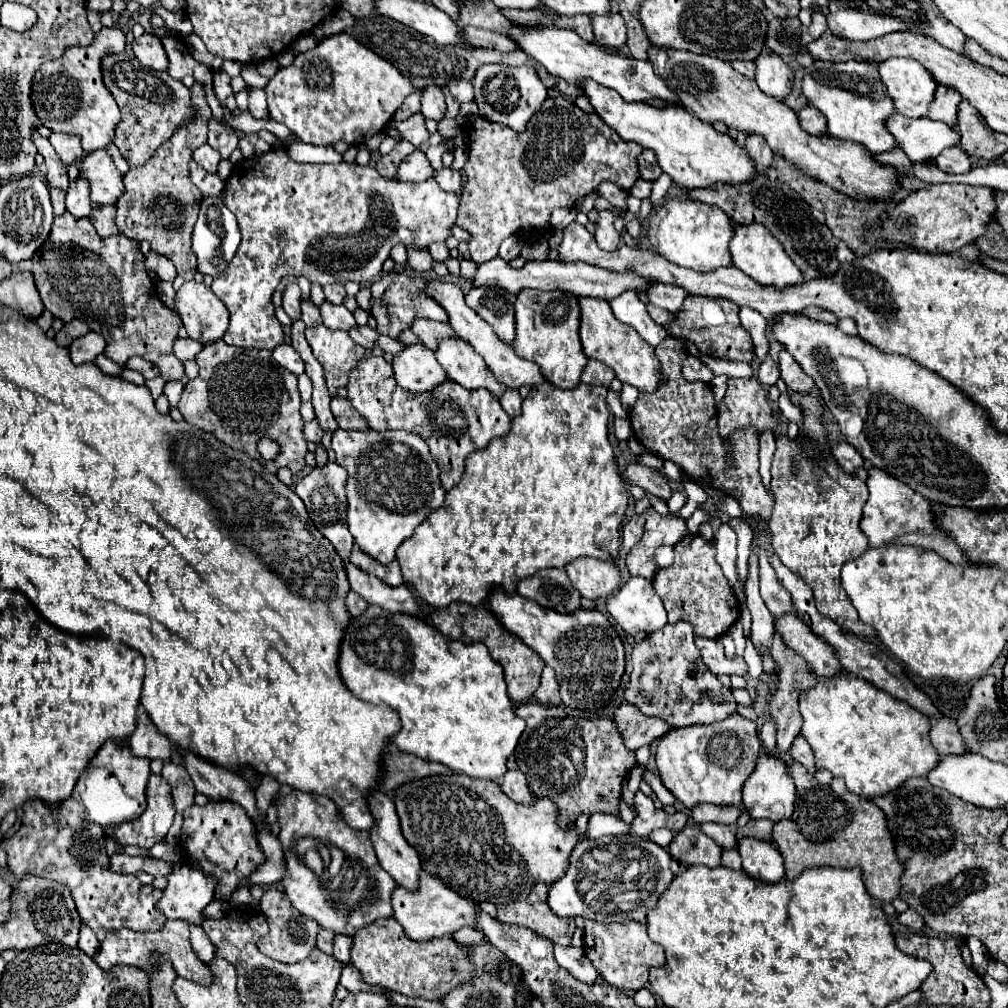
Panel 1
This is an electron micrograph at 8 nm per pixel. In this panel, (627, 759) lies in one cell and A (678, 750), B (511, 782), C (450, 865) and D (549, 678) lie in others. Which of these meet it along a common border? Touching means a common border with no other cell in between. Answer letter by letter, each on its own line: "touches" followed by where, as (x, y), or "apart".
A: apart
B: touches (527, 782)
C: touches (557, 810)
D: touches (545, 704)

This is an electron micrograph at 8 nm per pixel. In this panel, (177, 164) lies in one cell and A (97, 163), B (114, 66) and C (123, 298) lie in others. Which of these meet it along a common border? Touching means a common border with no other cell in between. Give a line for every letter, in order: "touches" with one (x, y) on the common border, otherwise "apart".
A: touches (123, 190)
B: touches (172, 132)
C: touches (127, 237)

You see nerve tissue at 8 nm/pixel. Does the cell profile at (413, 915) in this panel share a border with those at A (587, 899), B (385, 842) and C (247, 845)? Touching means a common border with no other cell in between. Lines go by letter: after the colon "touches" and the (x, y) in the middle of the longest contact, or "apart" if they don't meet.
A: apart
B: touches (410, 890)
C: apart

